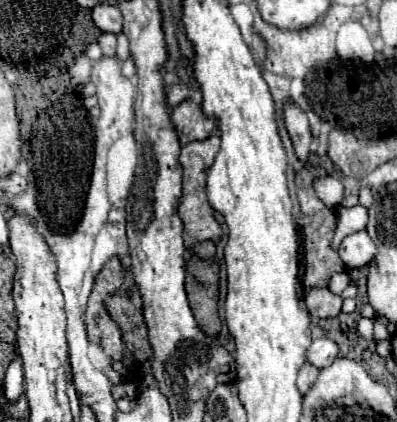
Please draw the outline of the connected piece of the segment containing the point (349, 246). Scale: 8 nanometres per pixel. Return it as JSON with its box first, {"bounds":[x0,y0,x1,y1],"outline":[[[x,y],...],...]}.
{"bounds":[338,231,378,269],"outline":[[[360,231],[360,233],[344,237],[344,241],[338,247],[338,255],[348,269],[362,269],[376,259],[378,249],[374,241],[368,237],[368,233]]]}

